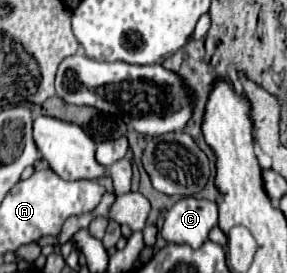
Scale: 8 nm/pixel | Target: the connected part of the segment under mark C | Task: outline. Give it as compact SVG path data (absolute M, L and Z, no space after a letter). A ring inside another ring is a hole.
M199 197L179 199L165 215L161 237L167 243L187 243L201 247L211 227L217 225L217 203Z

